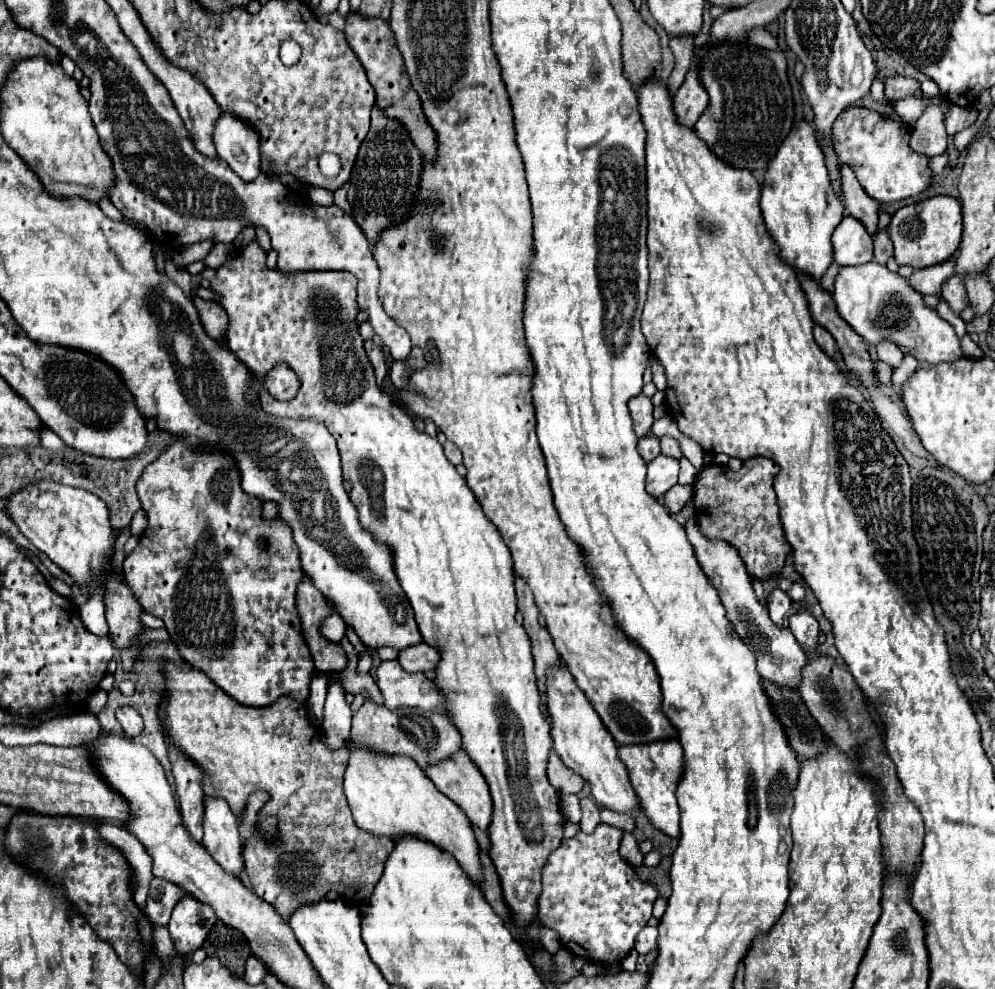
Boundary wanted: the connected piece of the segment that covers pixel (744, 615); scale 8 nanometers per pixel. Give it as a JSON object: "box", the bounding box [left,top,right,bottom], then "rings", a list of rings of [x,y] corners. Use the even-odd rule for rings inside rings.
{"box":[684,520,808,690],"rings":[[[688,520],[684,524],[686,534],[690,544],[694,546],[696,558],[702,564],[702,568],[706,570],[706,576],[710,578],[712,586],[716,586],[718,594],[722,596],[722,604],[726,606],[726,616],[732,622],[736,634],[746,642],[746,646],[750,646],[750,650],[756,656],[758,662],[758,672],[764,680],[774,682],[778,686],[790,686],[792,690],[798,690],[798,686],[802,684],[802,670],[808,662],[806,652],[800,648],[800,644],[796,642],[794,634],[790,634],[790,628],[778,628],[766,608],[760,604],[760,600],[754,594],[752,582],[748,578],[748,572],[742,564],[742,560],[738,558],[738,552],[728,546],[724,540],[706,540],[700,530],[696,520]]]}

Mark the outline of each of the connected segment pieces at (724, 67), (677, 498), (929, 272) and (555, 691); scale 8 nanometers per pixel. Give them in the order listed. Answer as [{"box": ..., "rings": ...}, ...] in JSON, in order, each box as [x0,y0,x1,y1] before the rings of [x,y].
[{"box":[694,42,794,170],"rings":[[[724,42],[714,46],[714,50],[708,50],[706,58],[702,60],[700,78],[710,94],[710,106],[704,110],[704,114],[694,126],[698,136],[714,150],[714,154],[720,160],[736,168],[748,168],[748,170],[766,168],[780,148],[780,134],[782,140],[786,140],[794,128],[794,100],[786,74],[784,54],[764,50],[750,42],[734,42],[734,44]]]},{"box":[664,484,694,508],"rings":[[[676,484],[674,488],[670,488],[670,490],[666,492],[664,502],[666,502],[668,508],[680,508],[680,506],[686,502],[686,496],[692,496],[692,492],[694,492],[694,490],[692,490],[690,484],[686,484],[686,486]]]},{"box":[908,256,956,294],"rings":[[[956,256],[948,258],[942,264],[934,264],[922,270],[916,270],[914,276],[908,280],[916,290],[920,290],[922,294],[940,294],[942,284],[956,274]]]},{"box":[546,666,640,816],"rings":[[[566,666],[558,670],[548,670],[548,682],[546,682],[546,694],[548,694],[548,712],[552,716],[552,738],[554,738],[554,750],[562,758],[562,762],[580,774],[588,784],[592,798],[604,806],[606,810],[634,816],[640,810],[638,796],[628,780],[626,766],[620,762],[612,734],[604,728],[598,714],[590,706],[588,698],[582,694],[582,690],[576,686],[572,674]]]}]

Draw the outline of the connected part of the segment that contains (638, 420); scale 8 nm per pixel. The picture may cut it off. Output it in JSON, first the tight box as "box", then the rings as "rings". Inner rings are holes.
{"box":[628,394,652,436],"rings":[[[638,394],[636,398],[632,398],[632,402],[628,404],[630,414],[632,414],[632,422],[634,422],[634,432],[636,436],[648,436],[650,428],[652,428],[652,402],[650,398],[646,398],[644,394]]]}

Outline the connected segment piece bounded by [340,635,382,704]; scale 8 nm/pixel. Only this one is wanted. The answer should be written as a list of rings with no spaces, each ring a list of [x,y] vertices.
[[[346,635],[342,638],[342,646],[348,654],[348,668],[344,672],[340,672],[344,690],[354,696],[362,696],[364,700],[374,700],[376,704],[382,704],[382,694],[380,694],[374,678],[370,674],[356,674],[356,662],[358,662],[356,648],[352,646],[352,642]]]

